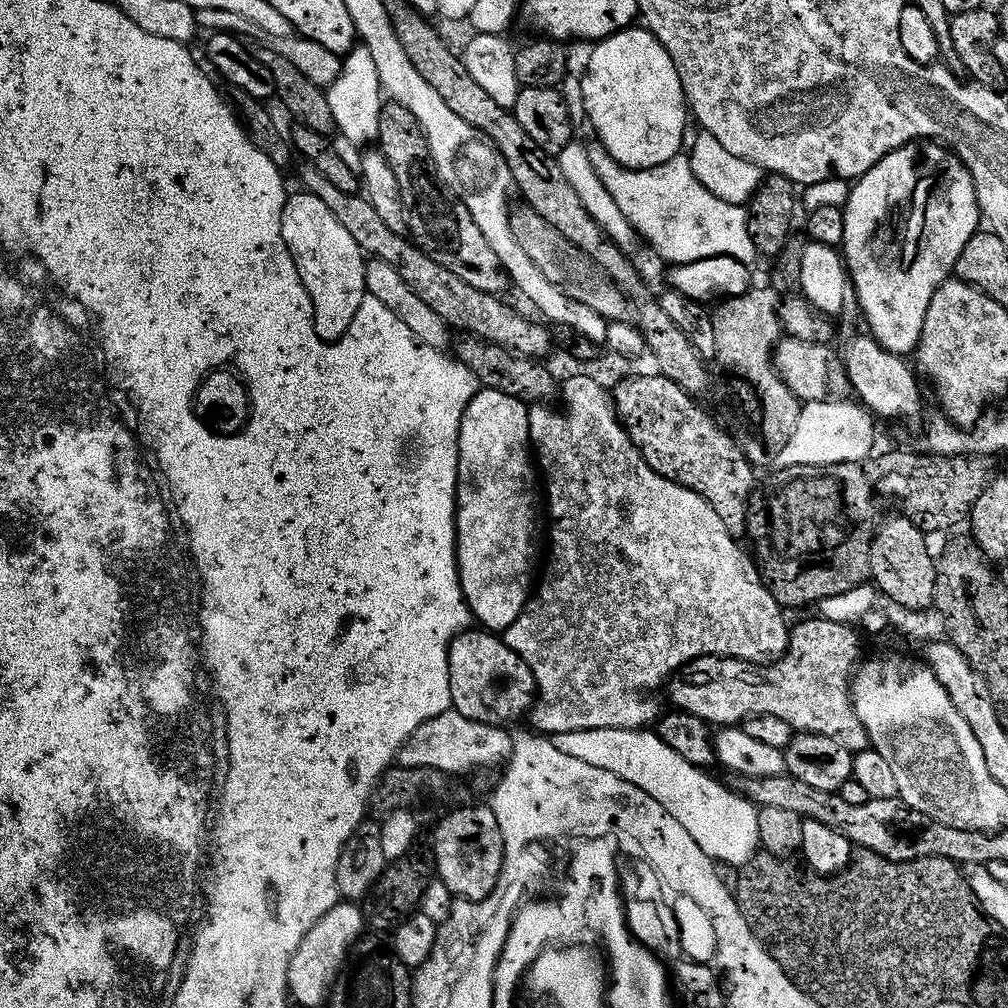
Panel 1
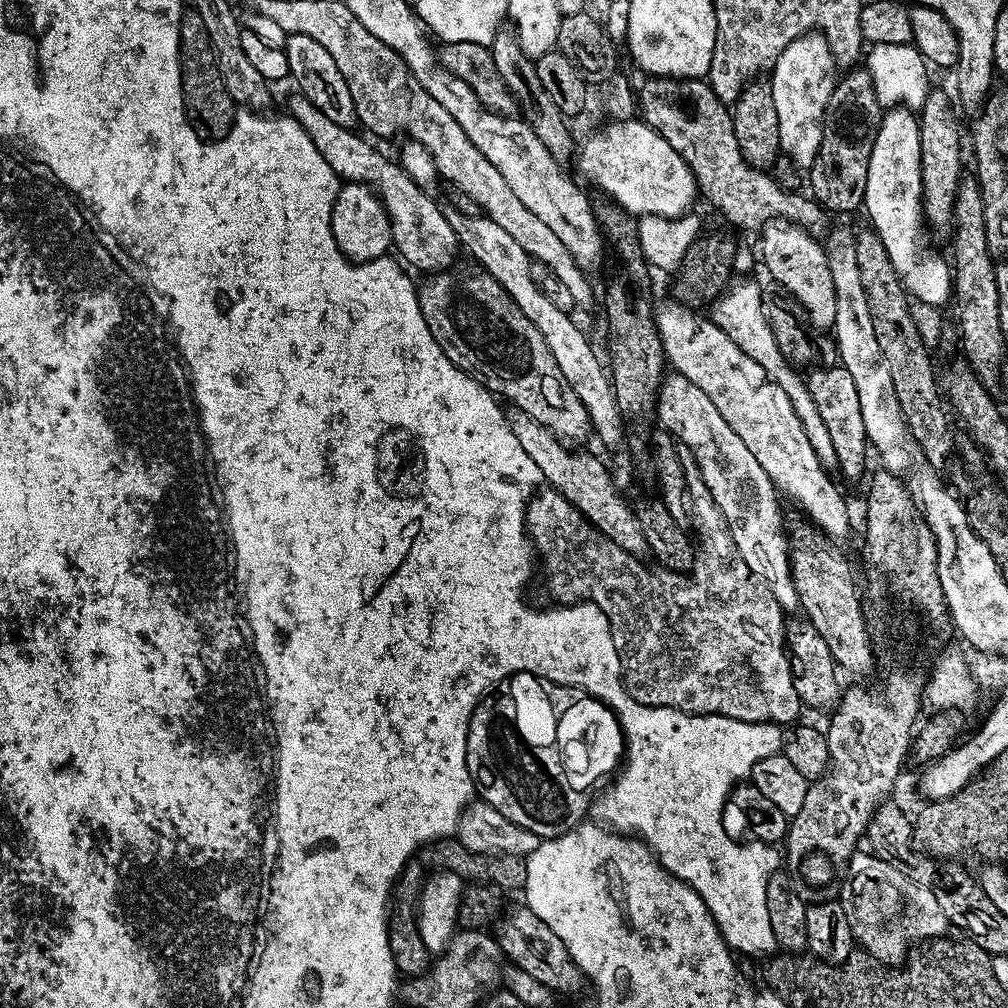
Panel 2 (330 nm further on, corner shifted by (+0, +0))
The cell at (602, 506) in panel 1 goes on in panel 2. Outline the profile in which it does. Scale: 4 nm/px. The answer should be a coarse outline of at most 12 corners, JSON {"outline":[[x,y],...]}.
{"outline":[[681,447],[702,555],[647,568],[544,486],[557,605],[604,611],[624,688],[697,716],[802,711],[785,609]]}

